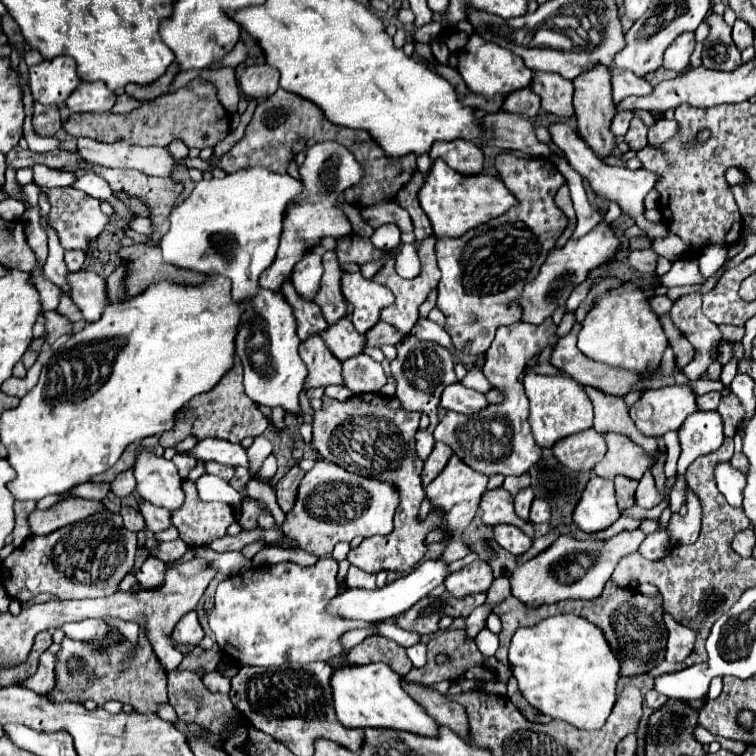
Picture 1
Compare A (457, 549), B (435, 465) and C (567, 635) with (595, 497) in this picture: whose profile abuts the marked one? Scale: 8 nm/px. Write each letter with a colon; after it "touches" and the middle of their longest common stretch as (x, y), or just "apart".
A: apart
B: apart
C: apart

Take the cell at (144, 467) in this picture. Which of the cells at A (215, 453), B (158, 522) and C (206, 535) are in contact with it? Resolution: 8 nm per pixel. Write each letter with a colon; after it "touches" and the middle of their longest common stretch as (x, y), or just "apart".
A: apart
B: touches (156, 505)
C: touches (184, 496)

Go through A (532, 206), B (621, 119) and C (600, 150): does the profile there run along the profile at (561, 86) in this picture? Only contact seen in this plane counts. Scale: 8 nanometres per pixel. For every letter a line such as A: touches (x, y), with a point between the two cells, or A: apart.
A: apart
B: apart
C: touches (572, 97)

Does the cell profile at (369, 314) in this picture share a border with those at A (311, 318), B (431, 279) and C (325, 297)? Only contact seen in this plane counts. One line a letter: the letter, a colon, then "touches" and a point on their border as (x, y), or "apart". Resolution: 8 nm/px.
A: apart
B: touches (390, 290)
C: touches (341, 289)

